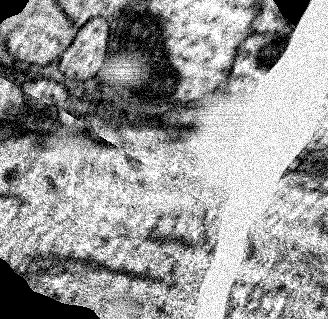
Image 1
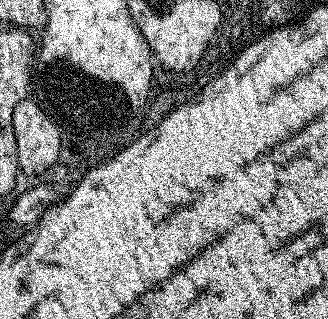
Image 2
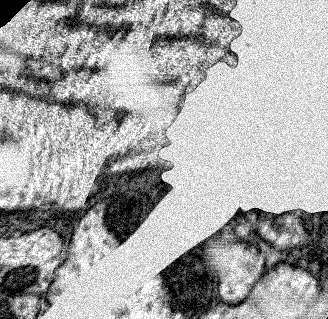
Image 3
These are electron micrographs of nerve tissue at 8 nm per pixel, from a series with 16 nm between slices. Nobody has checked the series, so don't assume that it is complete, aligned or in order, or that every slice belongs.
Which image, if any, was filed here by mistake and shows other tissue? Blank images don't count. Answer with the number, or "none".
none

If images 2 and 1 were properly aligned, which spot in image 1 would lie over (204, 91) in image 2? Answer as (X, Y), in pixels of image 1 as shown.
(294, 173)

